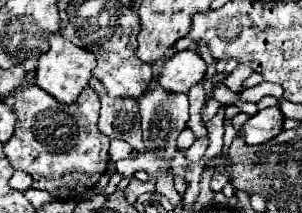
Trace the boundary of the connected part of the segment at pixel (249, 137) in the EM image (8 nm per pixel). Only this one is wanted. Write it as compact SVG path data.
M264 108L258 114L250 116L242 128L238 130L238 136L246 142L246 144L262 144L268 142L270 138L274 138L276 134L280 134L282 130L282 112L280 108Z

